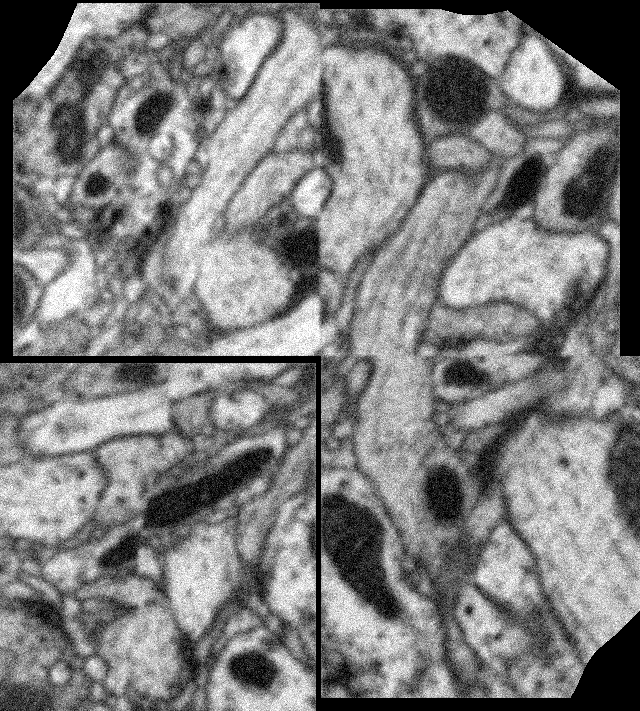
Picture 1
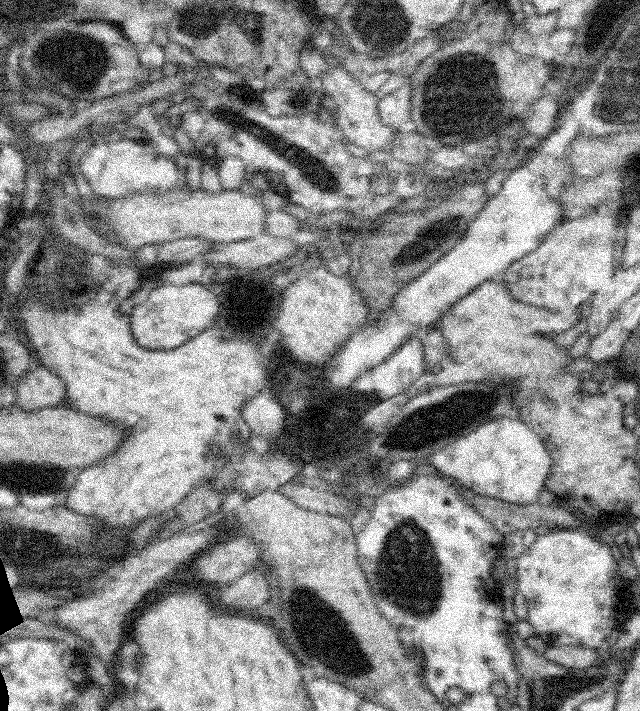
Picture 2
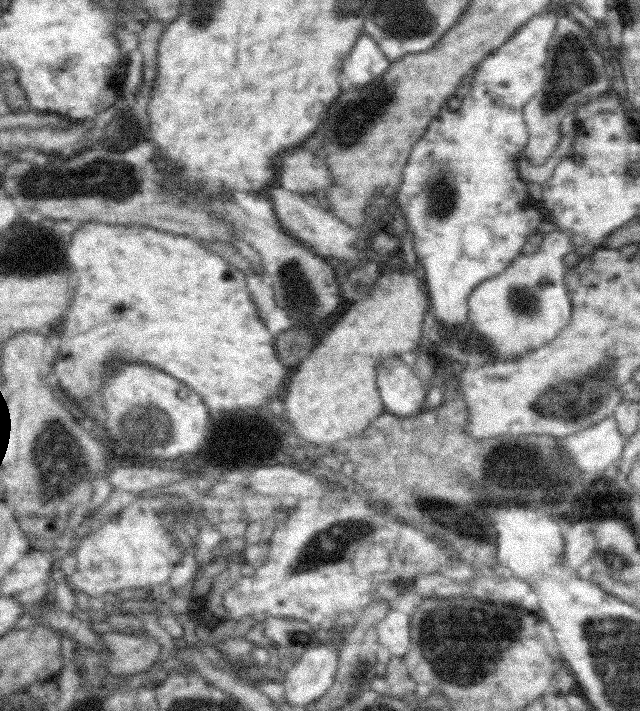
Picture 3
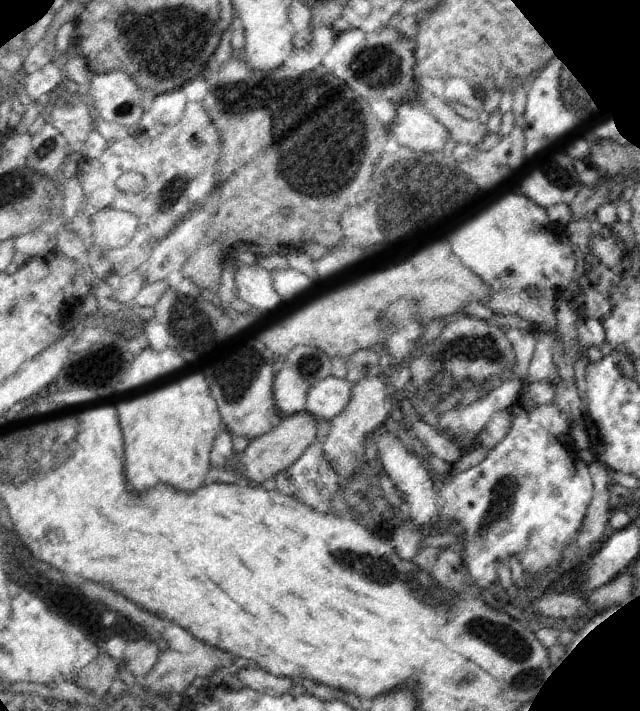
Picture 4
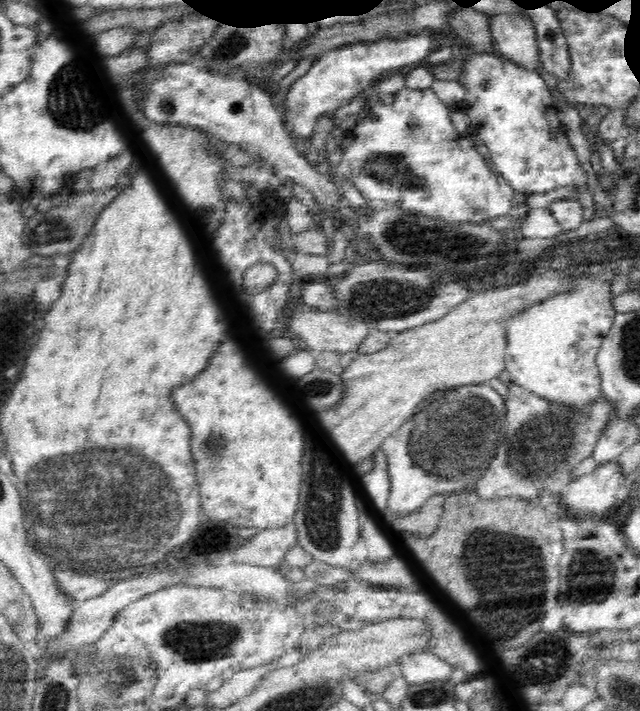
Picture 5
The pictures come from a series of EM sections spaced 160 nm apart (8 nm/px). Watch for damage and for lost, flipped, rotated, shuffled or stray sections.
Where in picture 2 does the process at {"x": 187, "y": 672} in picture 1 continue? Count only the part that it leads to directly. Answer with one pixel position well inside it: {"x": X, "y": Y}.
{"x": 592, "y": 467}

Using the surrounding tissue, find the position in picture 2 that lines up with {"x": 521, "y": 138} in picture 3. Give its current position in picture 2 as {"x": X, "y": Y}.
{"x": 488, "y": 619}

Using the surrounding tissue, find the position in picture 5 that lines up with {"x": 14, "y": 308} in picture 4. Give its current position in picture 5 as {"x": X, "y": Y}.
{"x": 192, "y": 641}

